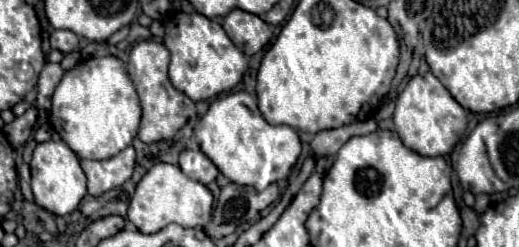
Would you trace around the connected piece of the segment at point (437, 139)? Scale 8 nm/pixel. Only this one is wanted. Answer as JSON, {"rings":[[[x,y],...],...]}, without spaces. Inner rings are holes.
{"rings":[[[427,73],[415,75],[397,95],[393,123],[405,147],[419,155],[437,157],[447,155],[463,137],[467,129],[467,111],[449,95],[449,91],[445,91],[445,87],[441,87],[441,81],[435,75]]]}

